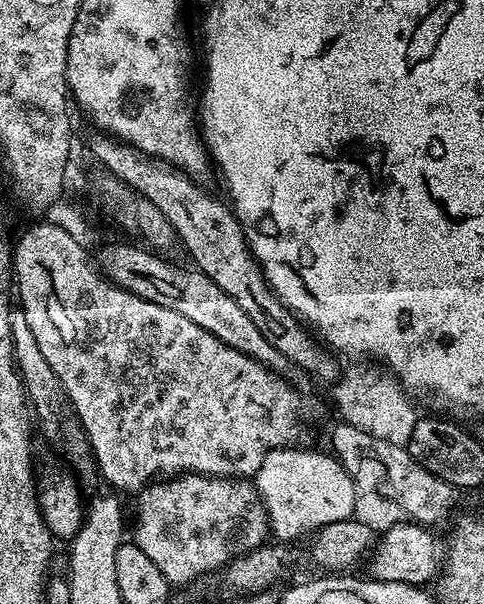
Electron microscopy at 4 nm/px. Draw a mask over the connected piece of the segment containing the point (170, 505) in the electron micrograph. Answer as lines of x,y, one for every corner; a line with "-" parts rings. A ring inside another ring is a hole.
182,474
154,482
135,497
132,542
159,568
172,586
185,585
207,573
222,570
234,558
264,544
269,537
269,517
256,486
245,479

